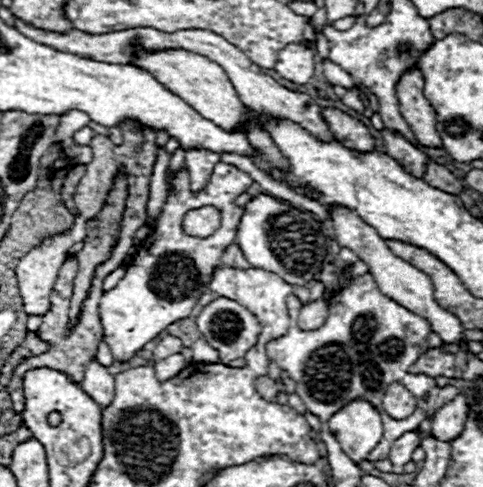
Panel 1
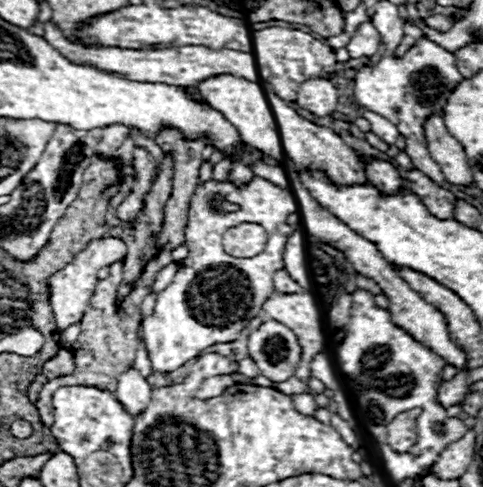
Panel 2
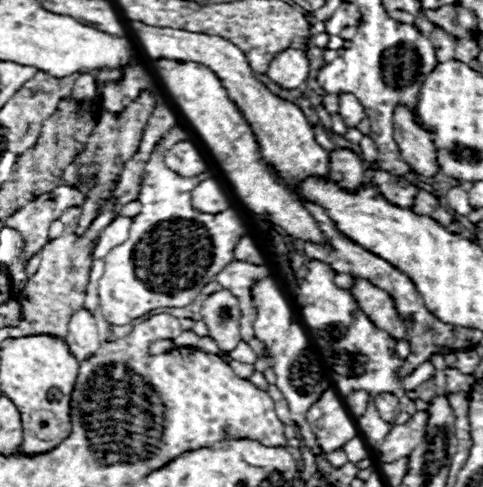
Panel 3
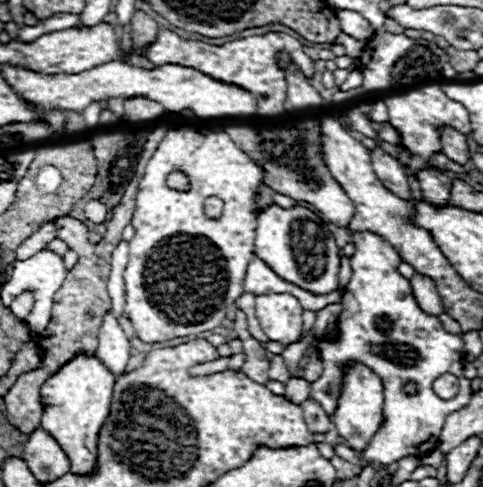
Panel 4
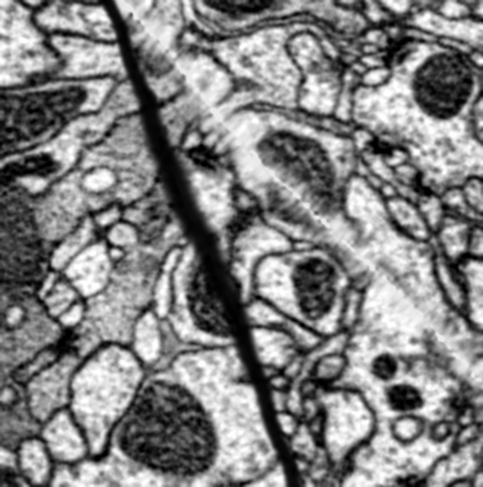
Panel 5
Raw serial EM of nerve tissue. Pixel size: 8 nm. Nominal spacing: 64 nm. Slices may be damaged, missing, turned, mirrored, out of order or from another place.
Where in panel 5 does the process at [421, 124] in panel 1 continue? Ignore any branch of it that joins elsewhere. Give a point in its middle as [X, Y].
[474, 189]

